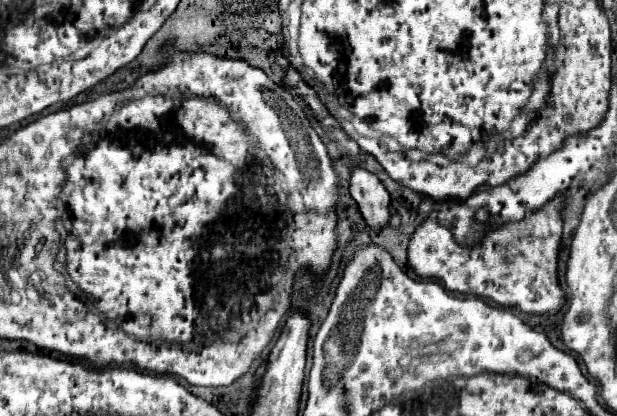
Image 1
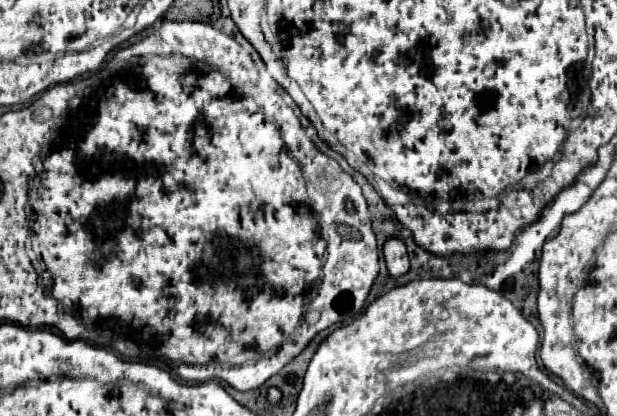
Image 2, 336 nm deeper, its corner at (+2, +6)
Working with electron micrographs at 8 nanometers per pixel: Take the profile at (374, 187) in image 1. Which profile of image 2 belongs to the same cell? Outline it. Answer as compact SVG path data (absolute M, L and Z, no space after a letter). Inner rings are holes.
M400 238L386 240L386 244L384 244L384 260L386 260L390 276L394 276L394 278L404 276L410 270L408 252L406 252L406 246L404 246L404 242Z

